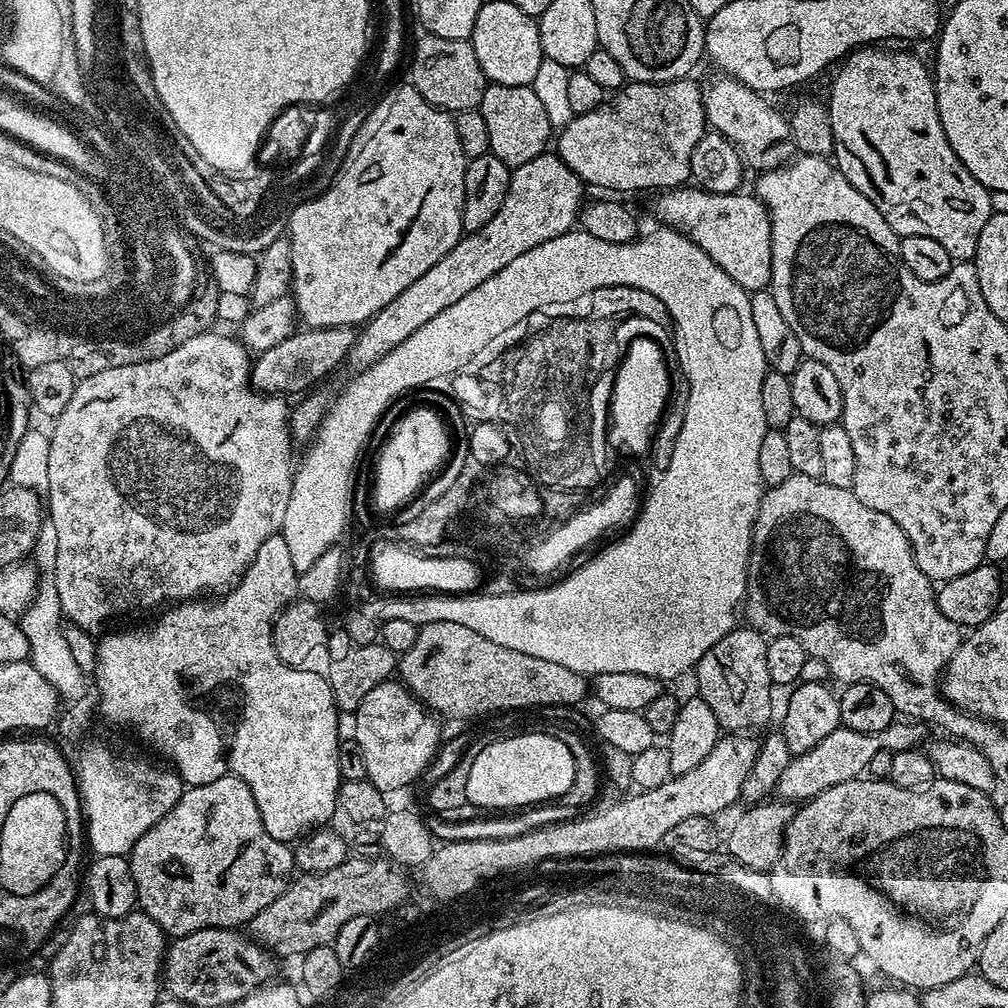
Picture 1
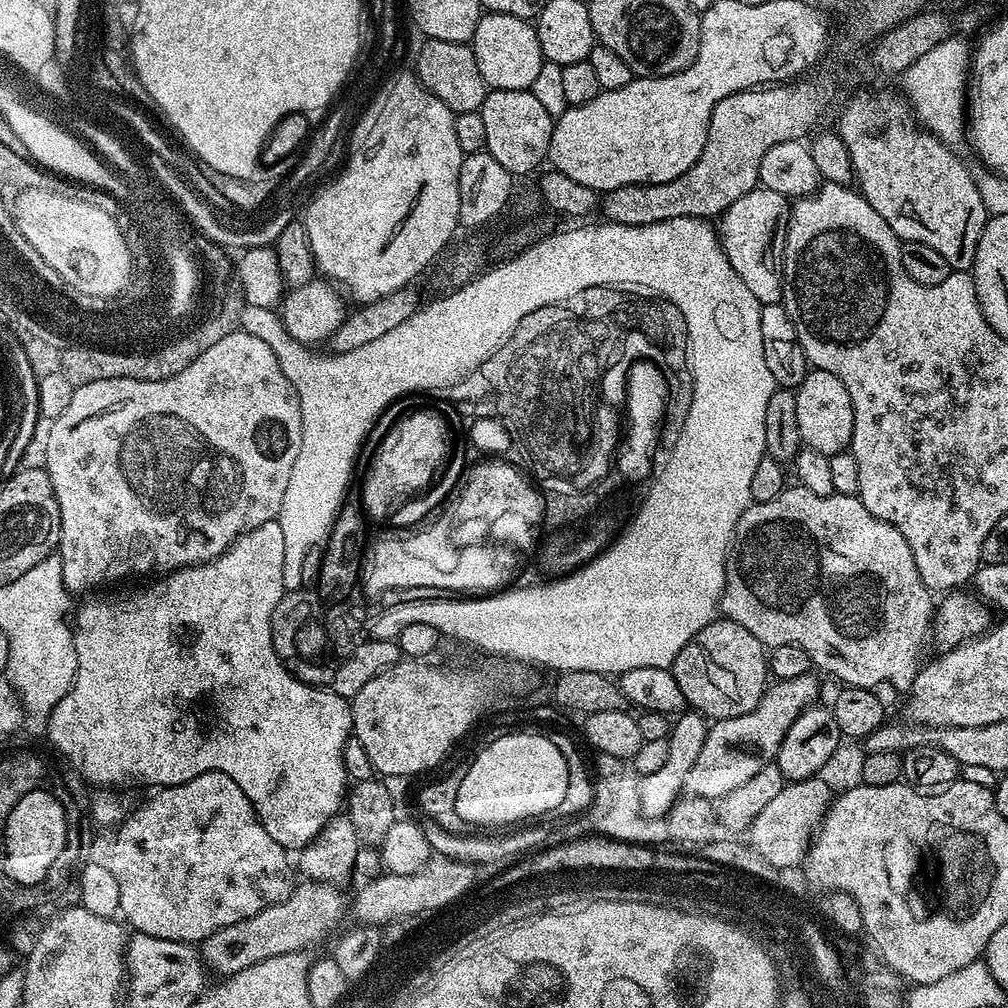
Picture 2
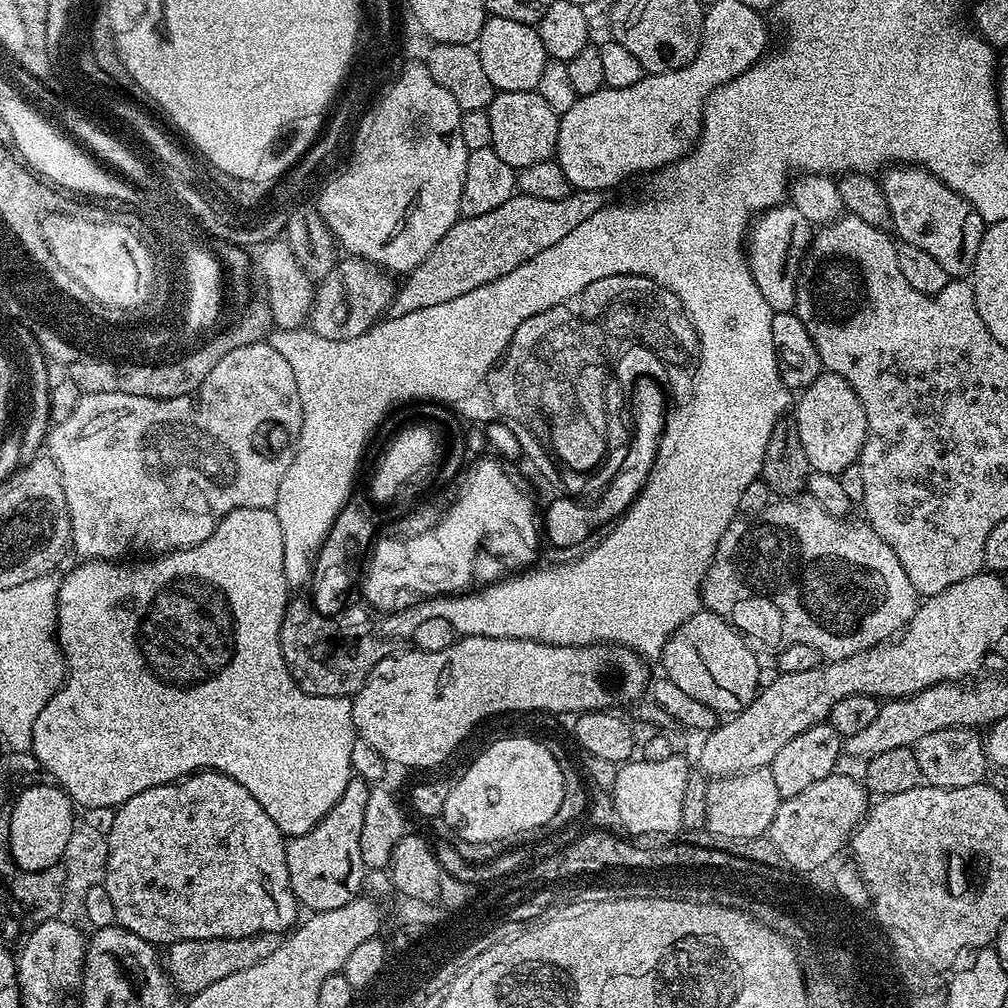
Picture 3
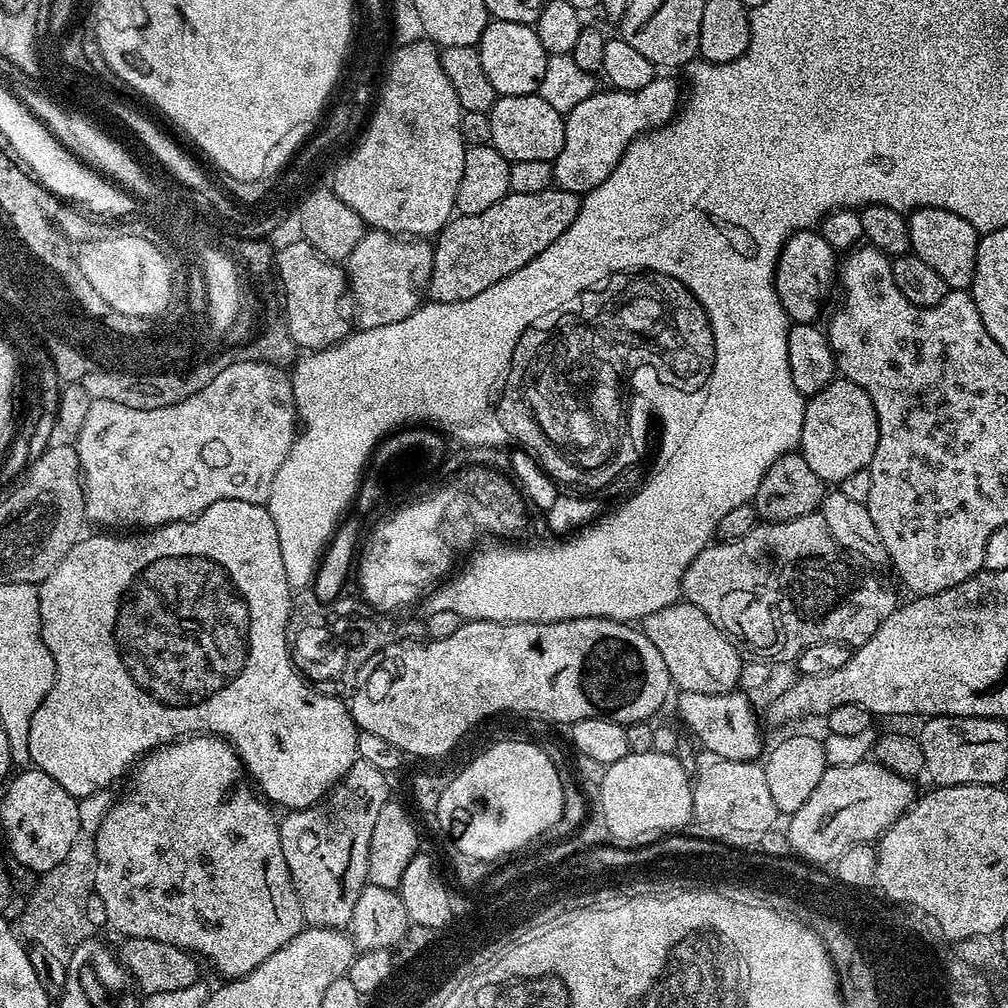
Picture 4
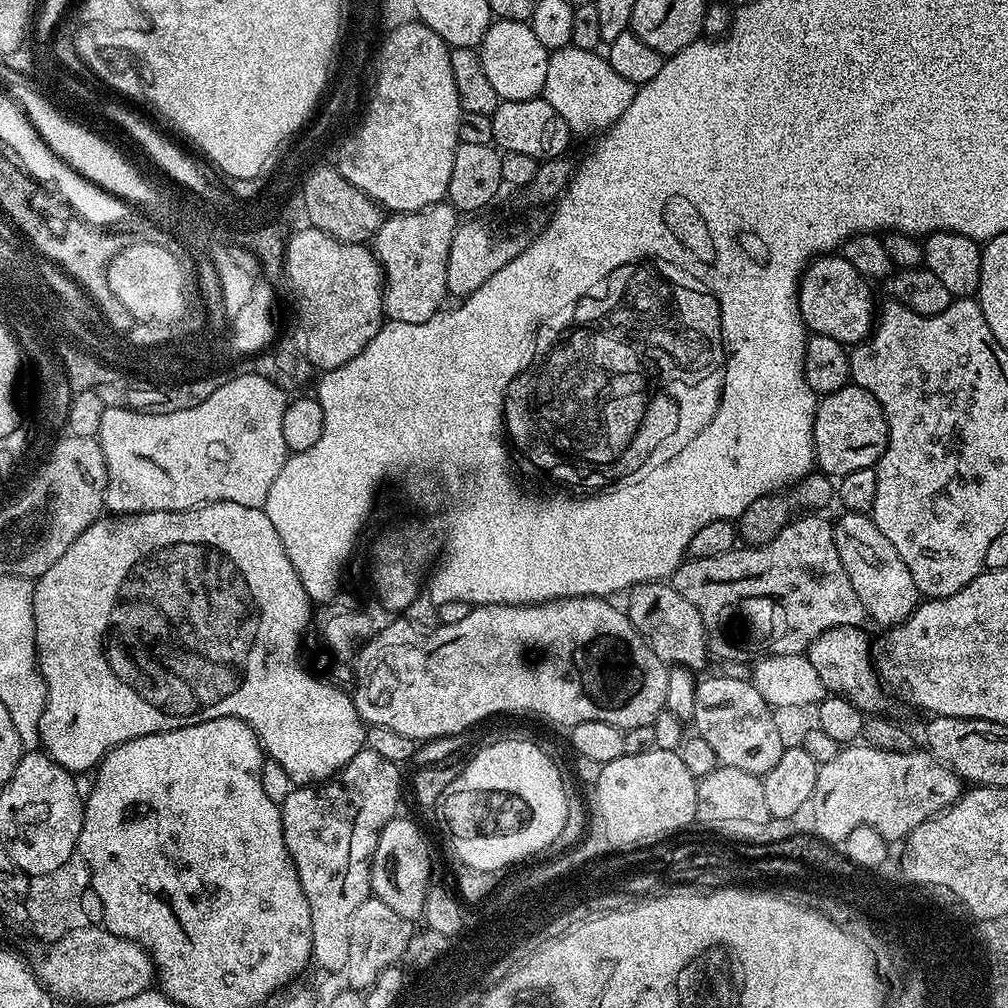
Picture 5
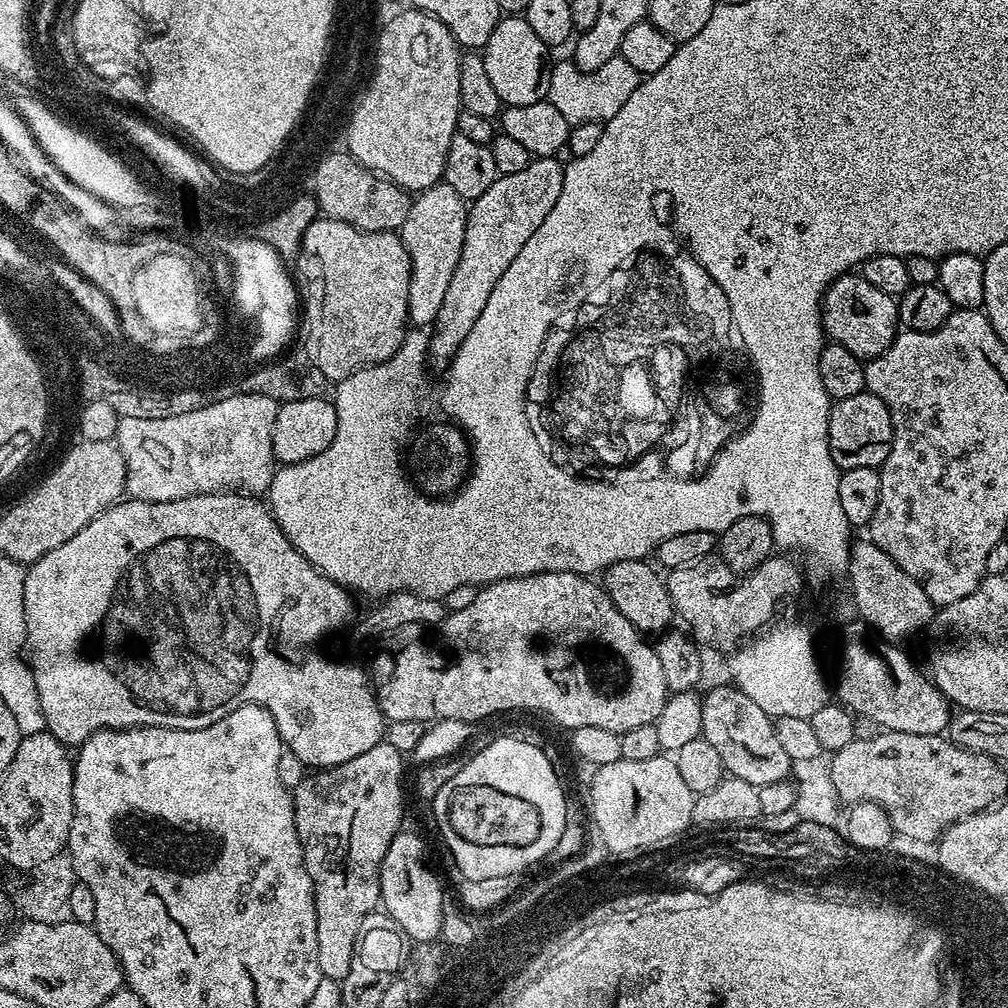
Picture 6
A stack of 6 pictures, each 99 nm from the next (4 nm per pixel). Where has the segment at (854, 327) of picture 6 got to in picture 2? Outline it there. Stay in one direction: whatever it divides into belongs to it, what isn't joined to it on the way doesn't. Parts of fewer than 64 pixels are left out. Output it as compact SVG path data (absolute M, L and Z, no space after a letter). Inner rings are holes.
M757 186L742 194L742 198L731 204L718 220L720 245L734 274L746 282L746 290L750 290L762 306L779 304L784 295L784 251L789 211L789 197L778 194L778 190Z

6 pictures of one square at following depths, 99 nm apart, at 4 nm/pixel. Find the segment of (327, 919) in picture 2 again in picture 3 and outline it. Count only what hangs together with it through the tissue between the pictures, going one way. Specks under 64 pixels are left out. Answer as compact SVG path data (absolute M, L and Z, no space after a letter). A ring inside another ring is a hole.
M262 932L259 936L242 938L175 940L166 948L168 979L172 981L172 987L177 993L195 994L206 990L206 986L214 986L214 982L219 982L222 978L230 978L230 974L238 974L238 970L246 970L246 966L254 966L262 962L262 958L270 958L277 943L278 936L275 932Z

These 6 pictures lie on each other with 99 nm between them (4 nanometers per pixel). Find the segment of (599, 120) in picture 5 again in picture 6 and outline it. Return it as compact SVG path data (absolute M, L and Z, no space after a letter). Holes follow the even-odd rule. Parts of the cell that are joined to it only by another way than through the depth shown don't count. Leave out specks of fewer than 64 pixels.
M615 56L610 62L598 66L593 72L583 72L571 59L564 58L561 64L551 65L550 86L547 99L566 118L569 126L582 123L607 122L622 110L622 105L628 101L630 94L638 90L642 73L634 70L626 58Z

